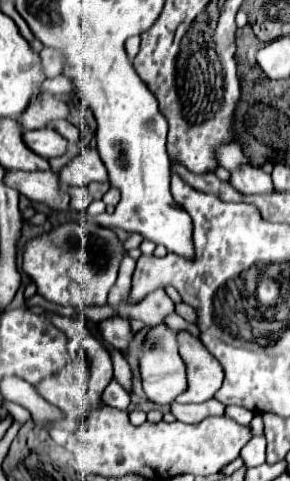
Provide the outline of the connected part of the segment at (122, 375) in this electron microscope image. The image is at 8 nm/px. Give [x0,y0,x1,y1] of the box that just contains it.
[102,338,132,392]

